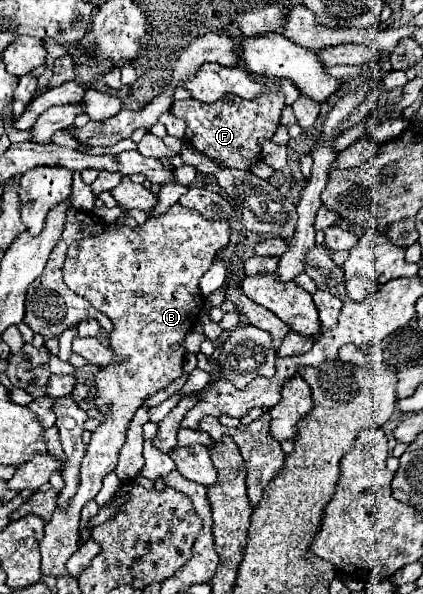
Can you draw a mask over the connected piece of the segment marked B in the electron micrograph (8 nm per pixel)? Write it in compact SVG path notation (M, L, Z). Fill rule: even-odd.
M173 204L165 214L157 218L149 218L143 226L137 230L131 230L127 226L117 228L115 224L109 224L103 234L77 240L69 246L65 266L63 266L63 280L65 284L85 300L89 300L99 312L111 318L113 332L109 334L109 346L117 352L119 360L113 362L107 368L101 368L95 374L95 388L97 388L97 408L107 414L105 422L93 430L91 444L87 446L87 452L83 456L81 464L81 480L77 494L69 500L65 508L57 508L53 512L51 522L45 524L45 536L39 544L41 548L41 570L43 574L53 576L65 576L65 562L71 554L79 548L79 514L81 508L97 496L101 490L103 478L115 470L117 456L121 446L125 444L125 432L127 426L137 412L137 408L143 404L147 396L153 392L167 388L173 380L181 376L181 366L185 360L185 348L183 338L185 334L197 324L197 318L203 310L203 296L199 292L199 280L201 276L211 268L213 258L219 248L223 248L229 242L231 228L227 222L211 222L199 216L197 212L191 212L183 208L181 204Z

